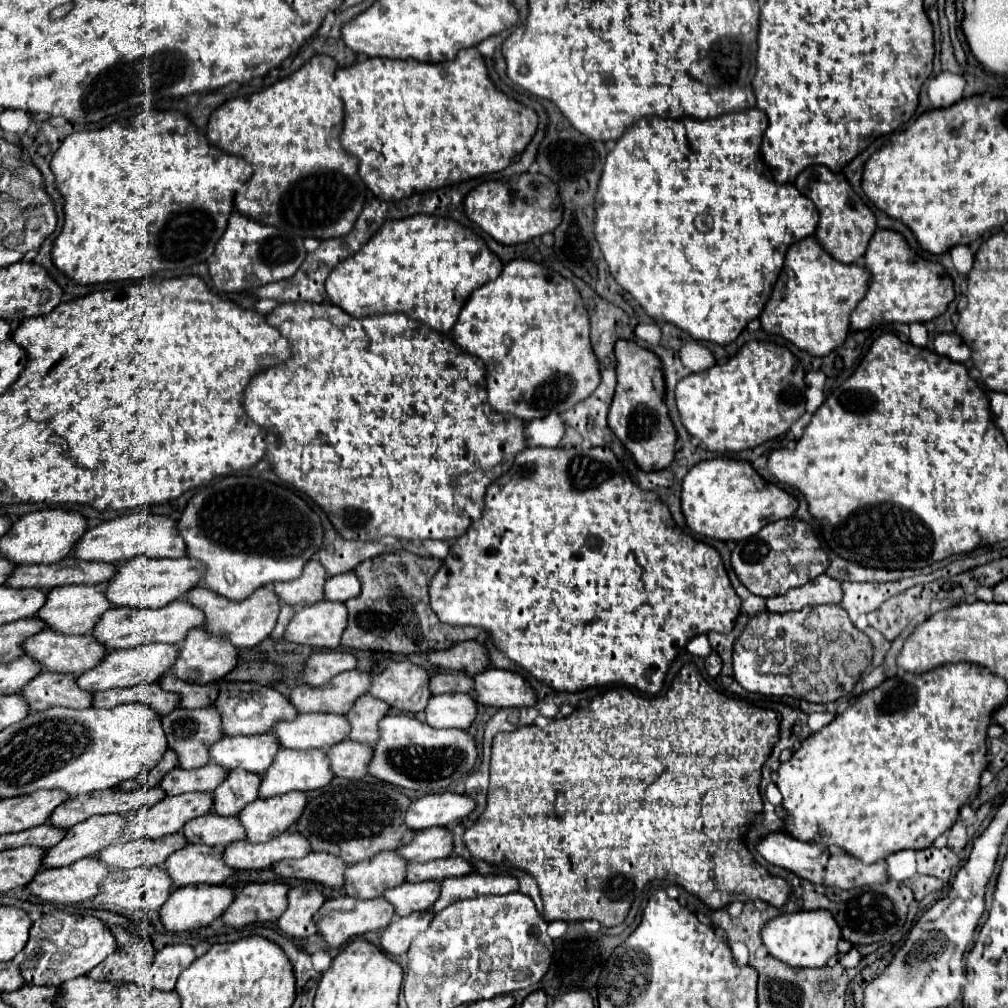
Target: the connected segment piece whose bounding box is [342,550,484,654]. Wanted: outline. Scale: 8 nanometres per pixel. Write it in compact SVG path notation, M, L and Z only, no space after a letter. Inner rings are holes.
M390 552L380 554L372 560L364 560L364 564L358 564L354 572L358 574L362 582L362 592L356 598L350 598L346 602L348 606L348 626L342 634L342 644L352 650L384 650L394 654L412 654L412 652L432 652L432 650L444 650L450 648L456 642L462 640L476 640L484 630L474 626L448 626L438 620L438 616L430 608L430 596L428 596L428 584L430 578L440 570L442 560L440 558L422 558L412 552Z

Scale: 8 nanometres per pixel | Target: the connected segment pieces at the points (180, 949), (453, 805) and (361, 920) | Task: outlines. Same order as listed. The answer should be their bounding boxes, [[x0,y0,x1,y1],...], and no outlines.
[[148,944,196,990],[406,792,476,830],[314,896,394,948]]

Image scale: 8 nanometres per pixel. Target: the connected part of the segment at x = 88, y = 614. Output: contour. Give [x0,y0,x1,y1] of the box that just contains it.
[36,584,114,634]

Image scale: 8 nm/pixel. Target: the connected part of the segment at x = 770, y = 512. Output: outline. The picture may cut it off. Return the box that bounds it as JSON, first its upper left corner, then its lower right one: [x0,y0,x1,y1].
[682,458,798,540]

